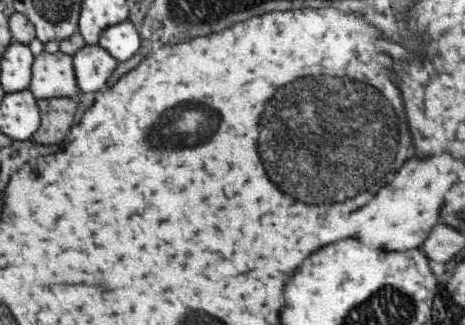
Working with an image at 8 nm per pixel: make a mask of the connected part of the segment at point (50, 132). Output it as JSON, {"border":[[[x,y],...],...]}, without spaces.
{"border":[[[77,98],[37,99],[36,102],[40,109],[41,122],[32,139],[43,145],[62,142],[74,126]]]}

